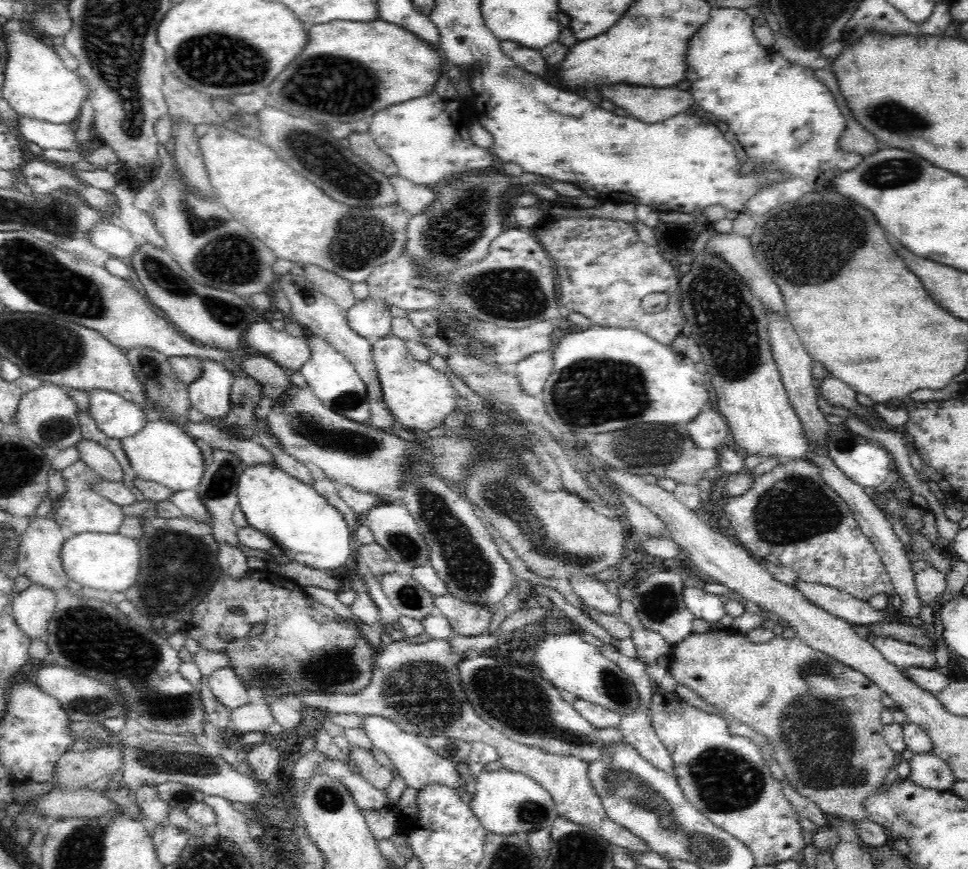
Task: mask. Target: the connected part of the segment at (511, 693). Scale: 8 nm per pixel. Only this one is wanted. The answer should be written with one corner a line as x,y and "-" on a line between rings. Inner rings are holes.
486,656
464,659
457,666
467,698
478,717
513,742
538,748
550,755
574,756
588,764
598,761
607,747
627,744
619,727
594,728
574,705
562,700
560,690
542,678
540,672
516,668

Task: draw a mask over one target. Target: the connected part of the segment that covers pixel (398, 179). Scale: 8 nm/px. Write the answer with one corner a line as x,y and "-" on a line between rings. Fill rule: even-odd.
397,174
388,177
388,180
394,187
397,197
396,205
402,208
405,213
412,214
412,216
424,212
434,202
434,198
436,198
434,191
426,192
426,188
415,186
415,184
410,183
409,180

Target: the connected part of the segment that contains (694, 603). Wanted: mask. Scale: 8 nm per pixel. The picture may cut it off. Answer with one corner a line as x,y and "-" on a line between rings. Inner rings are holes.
686,587
683,597
688,610
706,622
719,622
727,620
725,603
720,601
720,596
707,593
702,588

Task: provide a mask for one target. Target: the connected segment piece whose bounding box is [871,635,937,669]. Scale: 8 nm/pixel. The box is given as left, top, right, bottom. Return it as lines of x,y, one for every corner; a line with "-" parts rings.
874,635
871,643
883,654
883,657
899,669
925,668
937,666
934,652
896,640
884,635

